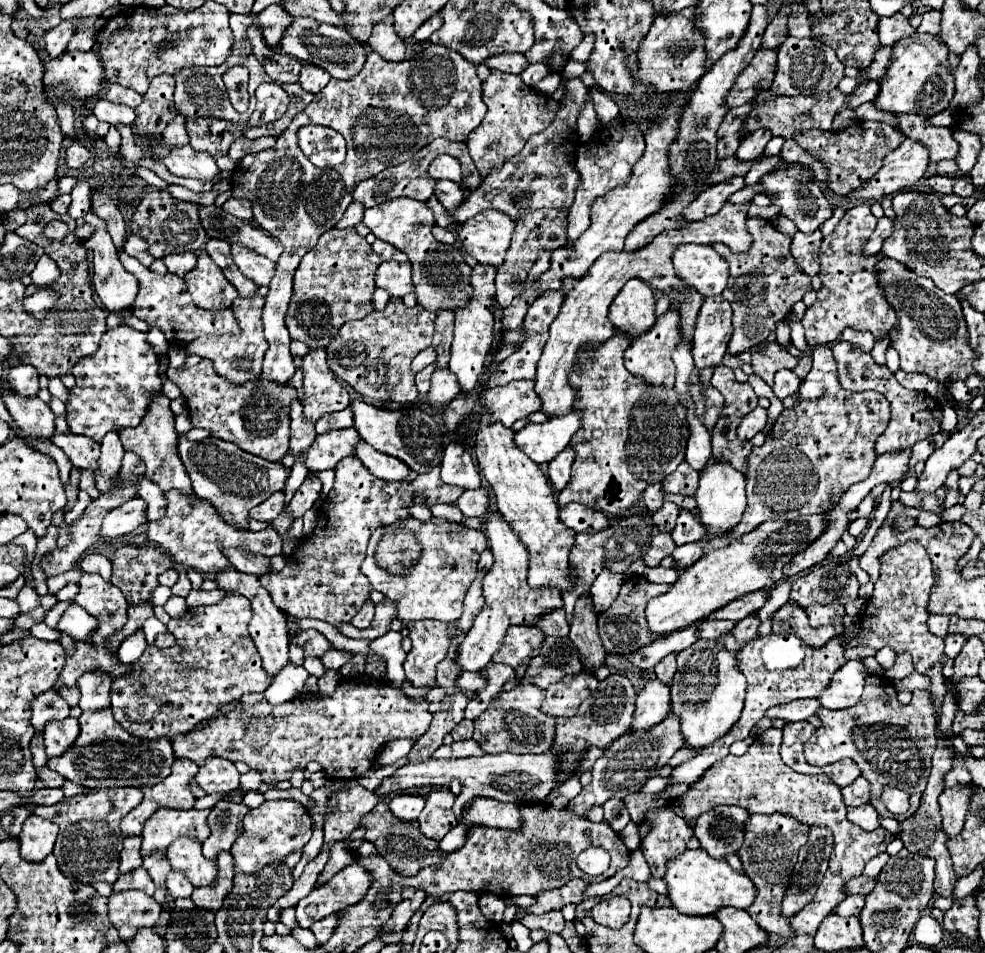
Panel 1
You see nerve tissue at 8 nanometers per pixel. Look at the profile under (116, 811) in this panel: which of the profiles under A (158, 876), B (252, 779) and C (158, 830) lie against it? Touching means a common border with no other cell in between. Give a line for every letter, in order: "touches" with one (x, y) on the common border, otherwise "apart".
A: apart
B: apart
C: apart

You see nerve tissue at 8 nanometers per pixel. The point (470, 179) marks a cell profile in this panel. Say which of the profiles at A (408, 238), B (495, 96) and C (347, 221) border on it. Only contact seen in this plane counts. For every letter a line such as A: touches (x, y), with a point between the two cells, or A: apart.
A: touches (397, 197)
B: touches (473, 160)
C: touches (359, 203)

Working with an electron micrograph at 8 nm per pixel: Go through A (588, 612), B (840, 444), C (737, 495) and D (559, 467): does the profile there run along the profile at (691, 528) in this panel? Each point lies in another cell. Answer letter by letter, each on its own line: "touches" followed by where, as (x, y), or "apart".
A: apart
B: touches (691, 541)
C: touches (703, 525)
D: apart

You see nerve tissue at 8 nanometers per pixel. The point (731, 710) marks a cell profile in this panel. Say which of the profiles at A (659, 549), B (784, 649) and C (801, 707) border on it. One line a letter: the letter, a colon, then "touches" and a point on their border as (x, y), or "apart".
A: apart
B: touches (743, 702)
C: apart

